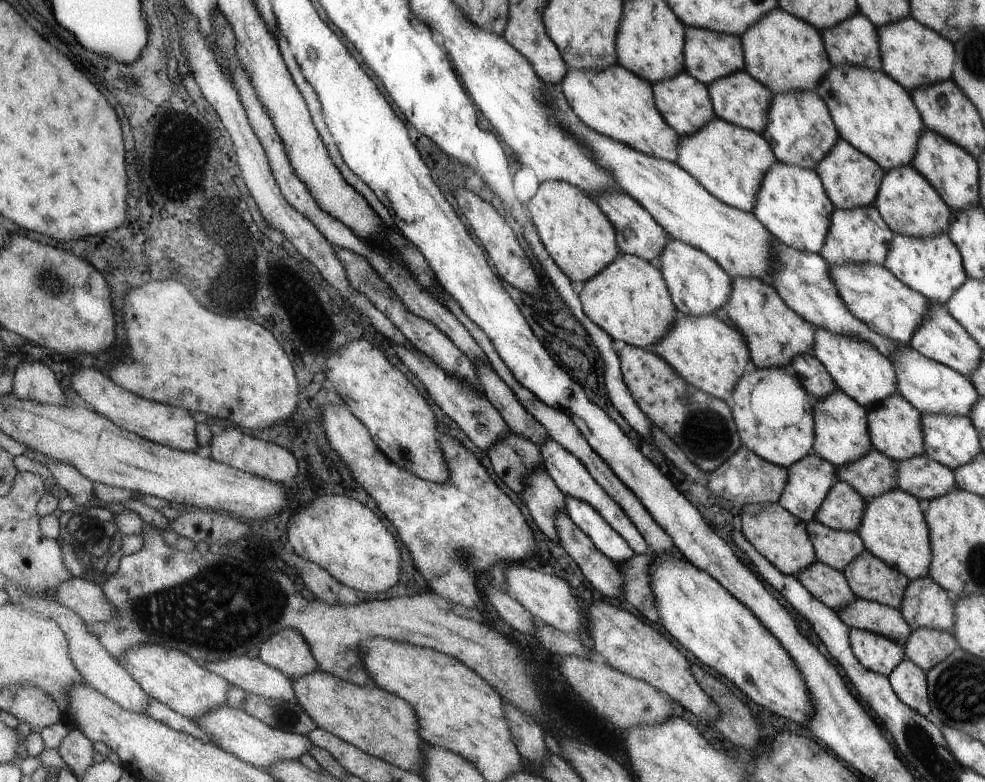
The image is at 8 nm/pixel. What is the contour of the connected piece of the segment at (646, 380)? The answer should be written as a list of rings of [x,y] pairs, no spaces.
[[[626,343],[620,360],[624,380],[652,424],[661,428],[706,474],[716,471],[742,446],[730,403],[688,384],[664,357]]]

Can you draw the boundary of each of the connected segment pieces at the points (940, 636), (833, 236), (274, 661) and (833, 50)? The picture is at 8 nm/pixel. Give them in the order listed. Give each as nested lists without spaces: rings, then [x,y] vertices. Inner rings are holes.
[[[921,627],[911,633],[905,652],[906,658],[927,674],[957,649],[959,641],[952,632]]]
[[[860,206],[852,209],[835,208],[832,212],[831,228],[827,240],[824,241],[823,251],[819,254],[830,264],[846,264],[846,262],[868,262],[882,264],[887,260],[888,250],[895,234],[875,206]]]
[[[292,628],[280,630],[266,640],[260,646],[258,657],[291,679],[306,676],[319,668],[307,640]]]
[[[859,11],[840,24],[819,30],[831,65],[864,66],[882,71],[878,28]]]

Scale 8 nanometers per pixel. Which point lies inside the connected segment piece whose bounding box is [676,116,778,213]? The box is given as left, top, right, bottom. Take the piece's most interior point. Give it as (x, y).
(730, 161)

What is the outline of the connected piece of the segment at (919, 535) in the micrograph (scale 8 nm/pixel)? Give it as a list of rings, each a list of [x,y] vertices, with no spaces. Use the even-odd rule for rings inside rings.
[[[892,488],[866,500],[863,520],[857,531],[870,553],[911,580],[929,575],[932,563],[930,529],[918,506],[921,503],[908,492]]]

